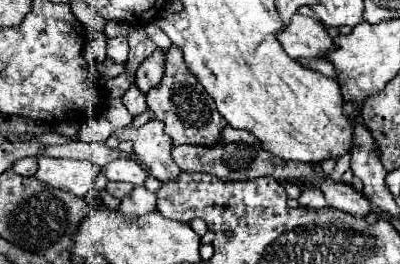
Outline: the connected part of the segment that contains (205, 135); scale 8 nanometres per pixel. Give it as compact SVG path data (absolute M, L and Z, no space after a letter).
M174 47L166 49L164 79L152 91L148 91L146 101L148 107L156 113L156 117L166 123L166 131L172 137L174 145L216 143L222 127L226 125L226 119L214 107L214 99L204 91L204 87L200 87L196 77L184 67L184 59L180 51L176 51Z

